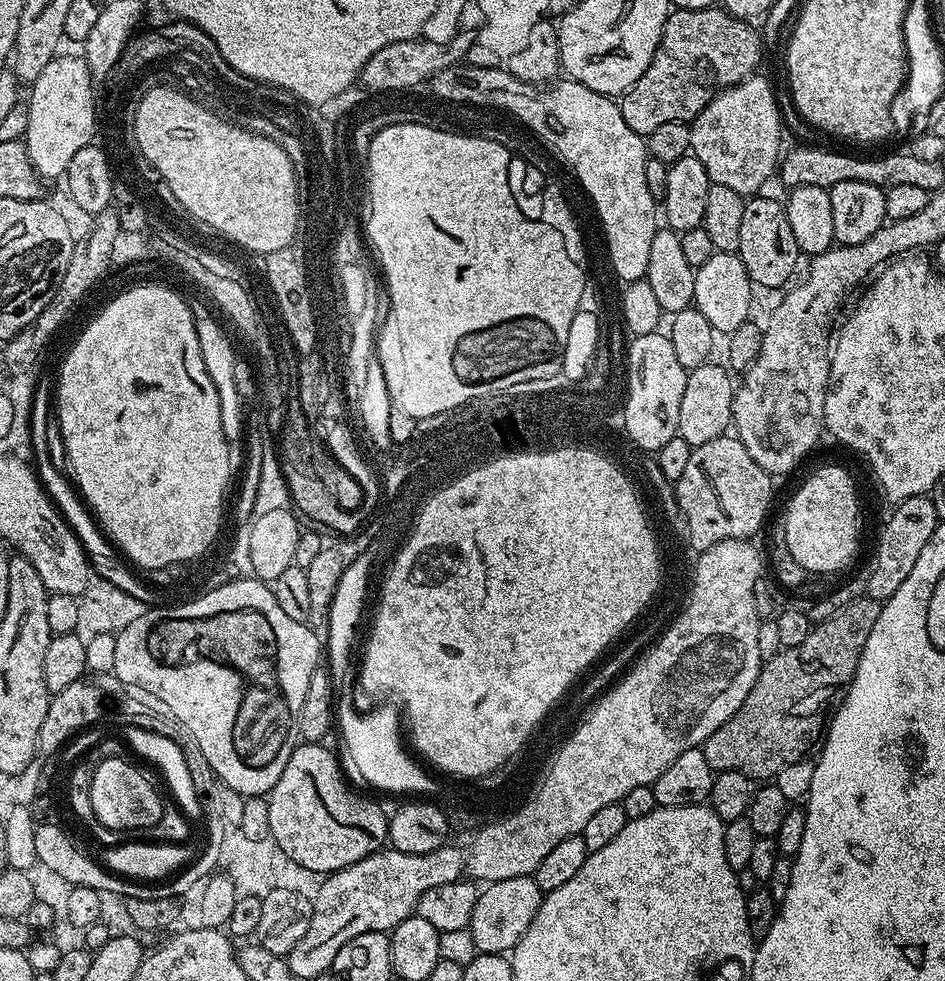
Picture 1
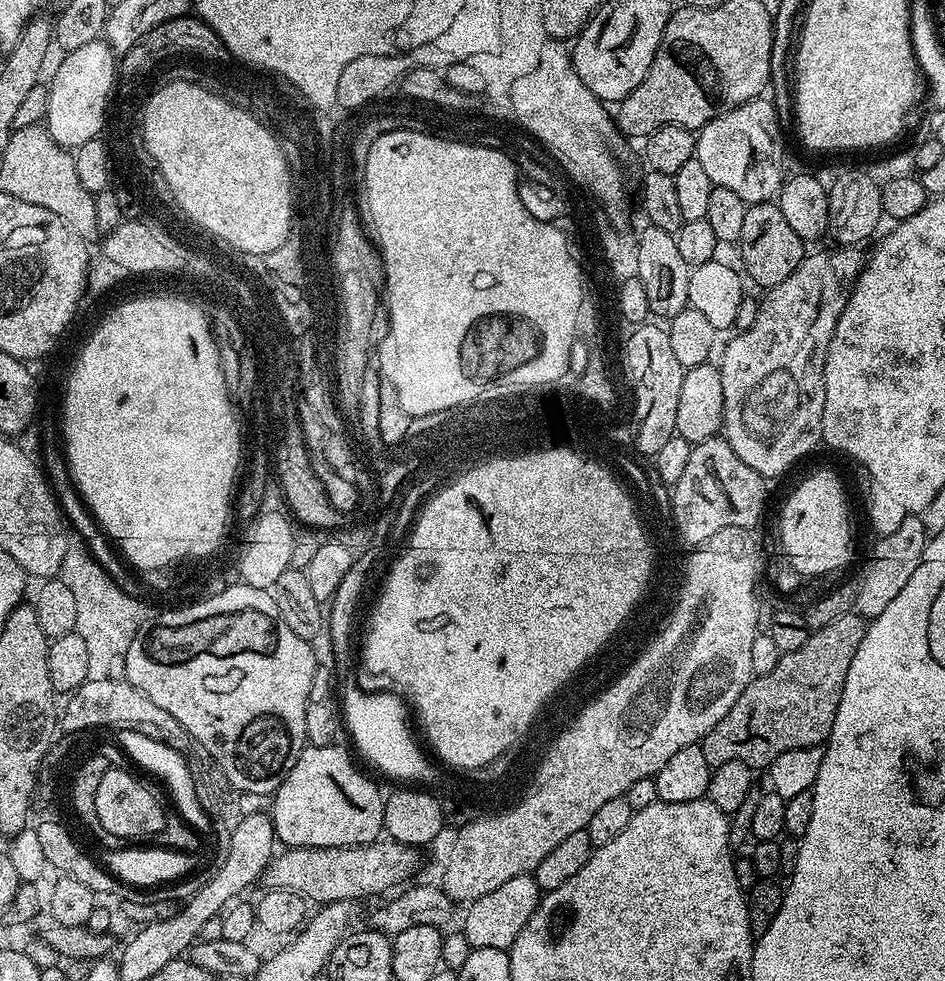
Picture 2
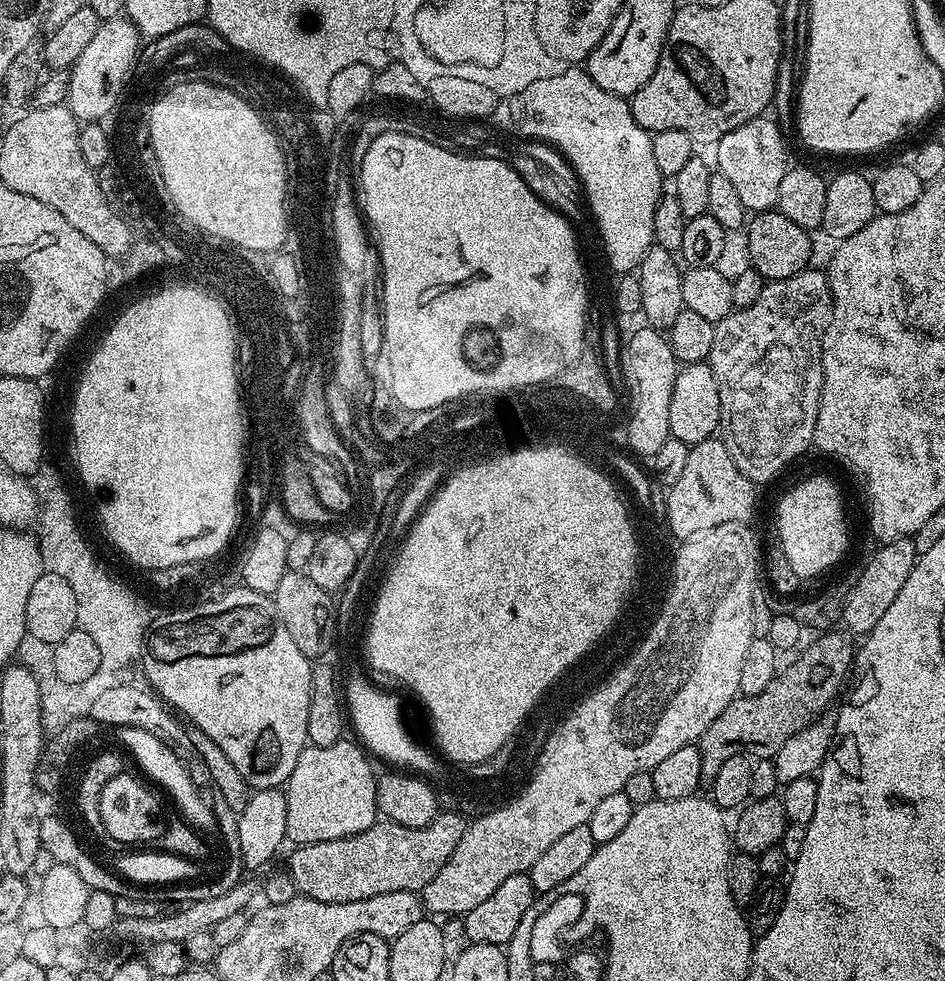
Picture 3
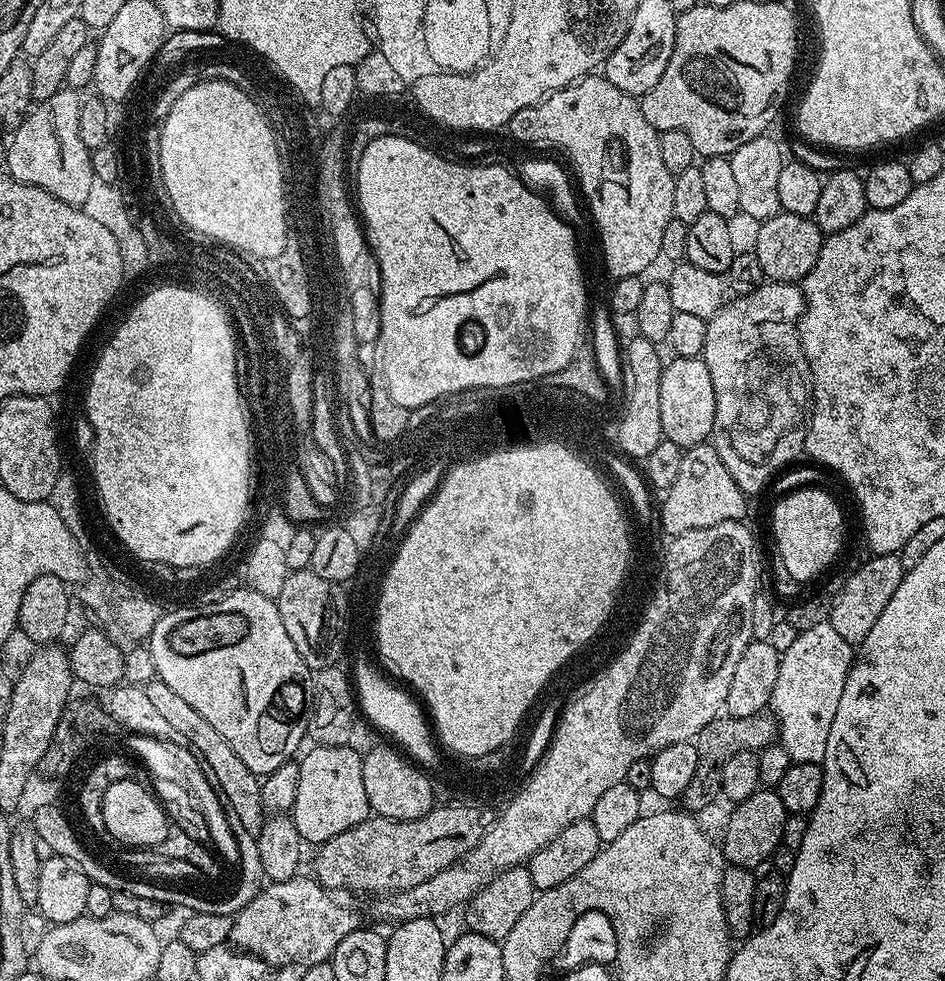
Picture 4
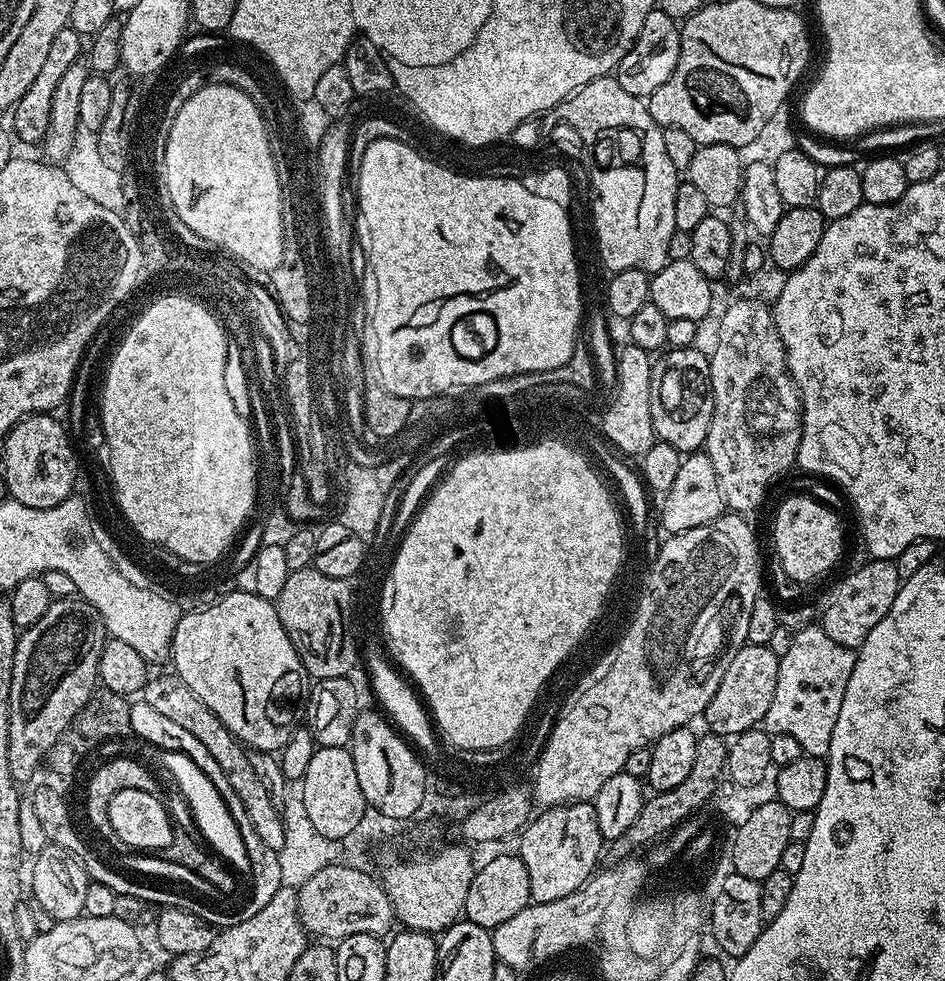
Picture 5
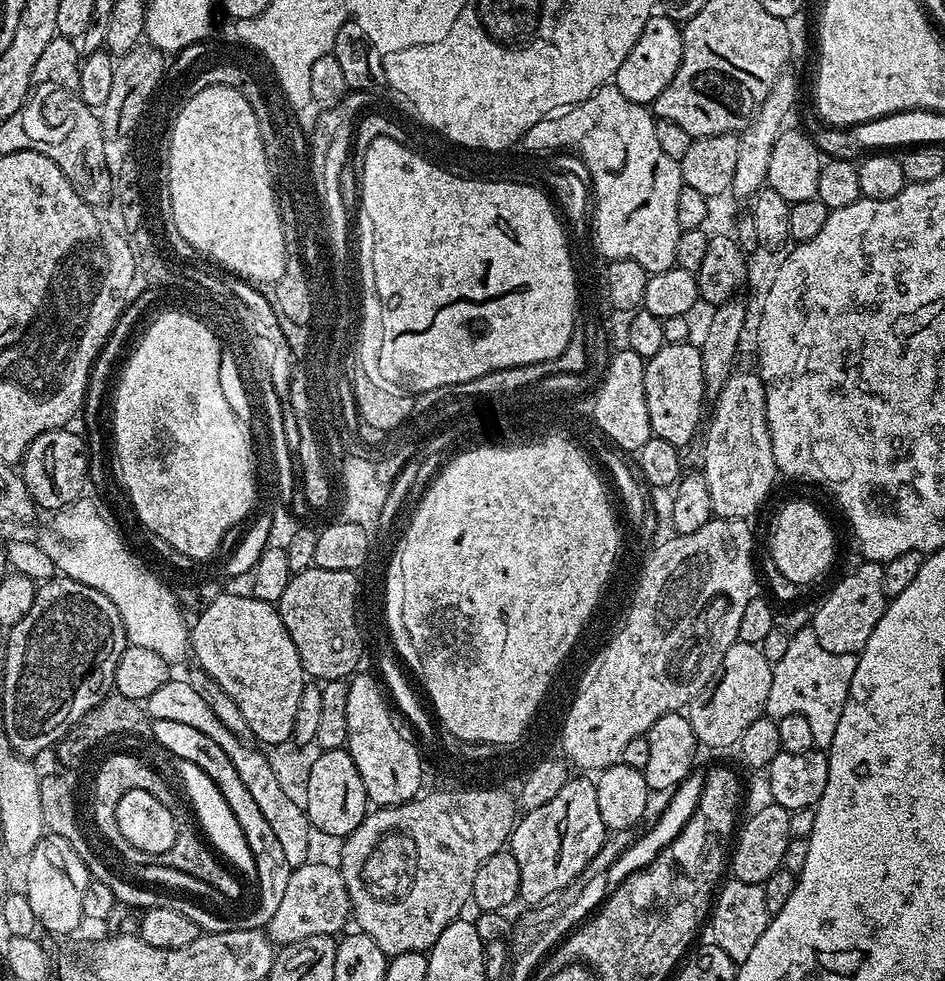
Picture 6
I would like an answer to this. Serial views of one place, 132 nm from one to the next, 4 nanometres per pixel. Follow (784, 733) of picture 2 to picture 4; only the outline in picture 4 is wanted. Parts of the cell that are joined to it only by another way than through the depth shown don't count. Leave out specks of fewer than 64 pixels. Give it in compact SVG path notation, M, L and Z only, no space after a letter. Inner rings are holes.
M761 714L758 716L747 716L738 718L737 716L725 715L717 718L711 724L700 731L698 737L698 747L700 757L698 758L698 770L690 782L690 786L684 791L682 797L683 811L689 814L700 814L703 808L708 808L712 804L715 796L721 795L720 791L720 769L734 754L739 752L756 752L763 750L773 743L778 736L778 725L771 715Z

